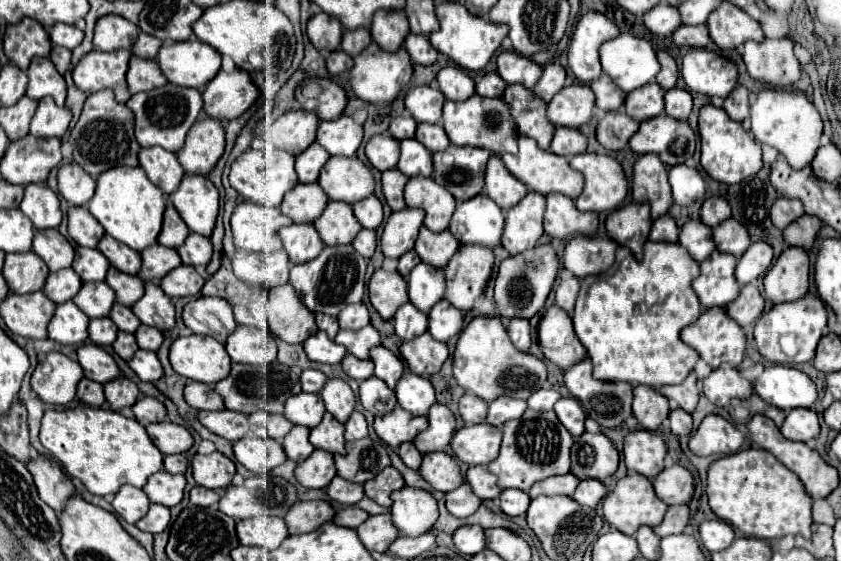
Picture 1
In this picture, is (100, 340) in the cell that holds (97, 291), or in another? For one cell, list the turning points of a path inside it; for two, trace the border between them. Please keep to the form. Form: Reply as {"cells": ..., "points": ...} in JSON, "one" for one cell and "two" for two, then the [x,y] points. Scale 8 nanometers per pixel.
{"cells":"two","points":[[90,319],[108,317]]}

